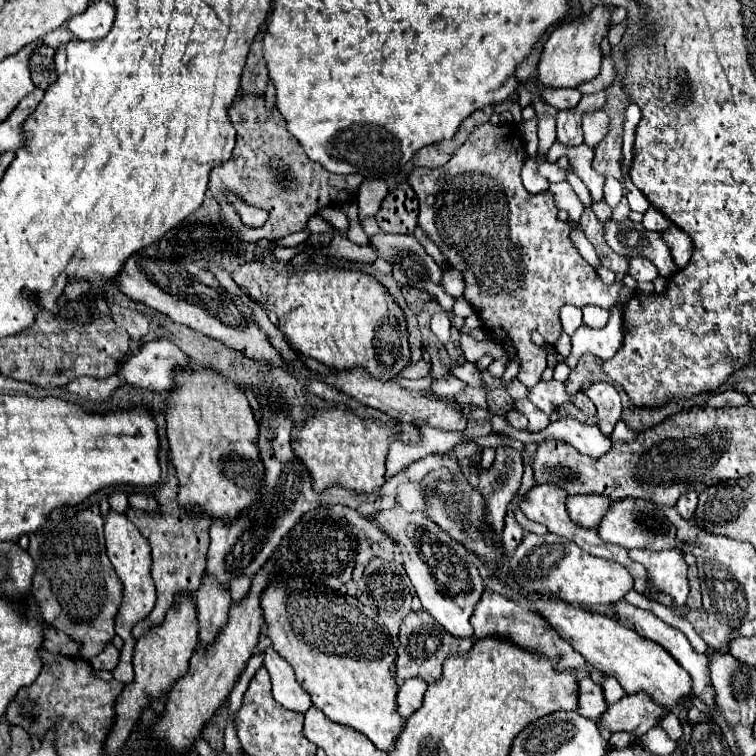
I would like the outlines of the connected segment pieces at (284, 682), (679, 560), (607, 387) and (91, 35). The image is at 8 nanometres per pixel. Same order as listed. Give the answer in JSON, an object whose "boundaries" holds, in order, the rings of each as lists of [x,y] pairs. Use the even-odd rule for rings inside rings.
{"boundaries":[[[[272,647],[264,651],[264,667],[270,673],[272,685],[276,689],[276,701],[288,709],[288,711],[298,711],[306,713],[312,705],[308,693],[296,683],[294,671],[286,659],[282,659]]],[[[632,549],[628,551],[630,559],[644,565],[648,571],[648,585],[658,593],[672,597],[676,607],[684,607],[688,597],[688,579],[686,579],[686,561],[678,549],[672,551],[648,551]]],[[[594,383],[592,387],[584,389],[584,395],[590,397],[590,401],[598,409],[599,428],[610,438],[612,431],[621,419],[622,403],[616,387],[612,383]]],[[[94,1],[84,13],[66,21],[68,29],[78,39],[102,39],[114,25],[116,11],[106,1]]]]}

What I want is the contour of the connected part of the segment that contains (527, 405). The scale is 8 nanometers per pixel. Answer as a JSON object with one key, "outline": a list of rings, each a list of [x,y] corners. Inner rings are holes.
{"outline":[[[528,399],[515,401],[515,409],[527,417],[530,432],[540,432],[550,424],[549,416]]]}

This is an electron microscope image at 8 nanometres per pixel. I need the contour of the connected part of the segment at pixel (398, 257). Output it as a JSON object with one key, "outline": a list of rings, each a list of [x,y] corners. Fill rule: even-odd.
{"outline":[[[378,233],[378,235],[370,237],[370,247],[378,253],[378,257],[386,259],[392,265],[392,273],[394,273],[394,279],[398,283],[408,285],[408,287],[416,287],[416,289],[424,289],[424,291],[432,293],[436,297],[436,301],[440,301],[442,309],[448,315],[452,315],[454,297],[448,295],[448,293],[444,293],[444,289],[440,285],[442,271],[434,263],[434,259],[430,255],[426,255],[426,249],[422,247],[422,243],[414,235],[386,235],[386,233]]]}

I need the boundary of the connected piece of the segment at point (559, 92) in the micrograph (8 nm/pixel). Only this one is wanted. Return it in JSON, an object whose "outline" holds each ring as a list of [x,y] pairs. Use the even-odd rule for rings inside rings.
{"outline":[[[552,89],[552,93],[544,93],[544,103],[548,105],[568,105],[576,107],[582,99],[582,93],[578,89]]]}

